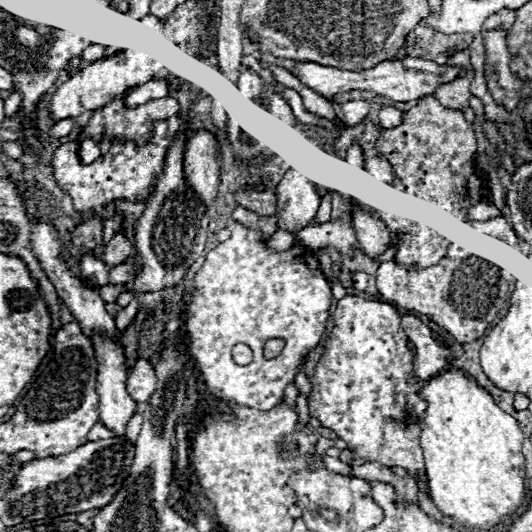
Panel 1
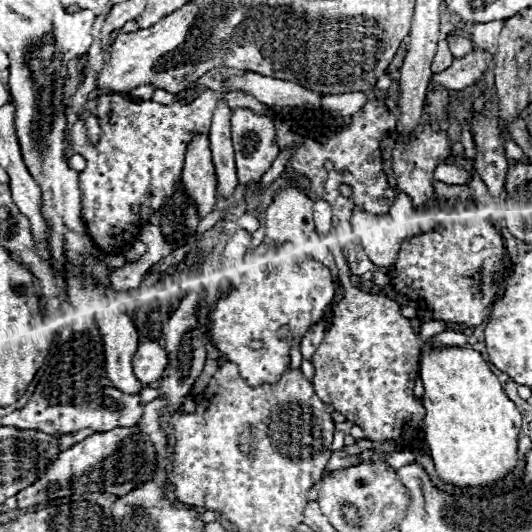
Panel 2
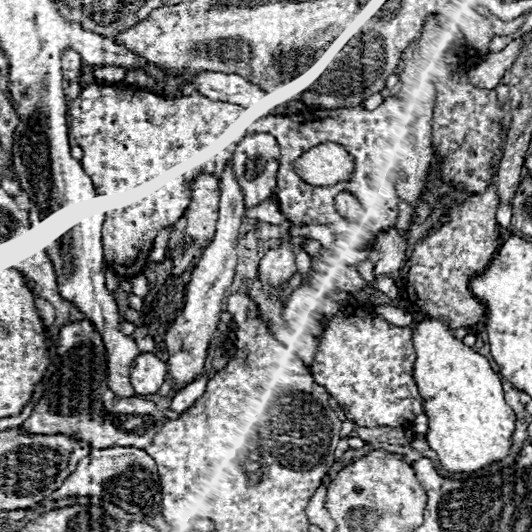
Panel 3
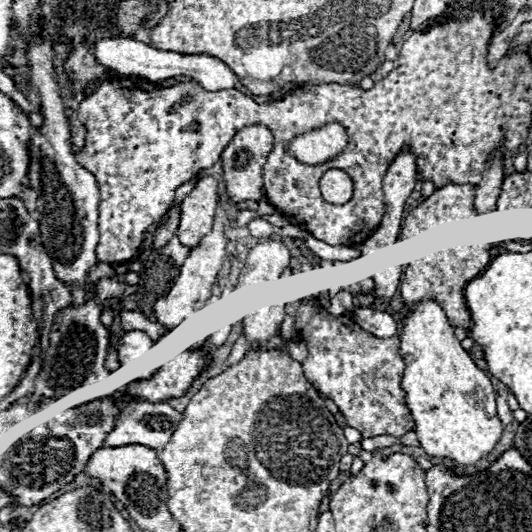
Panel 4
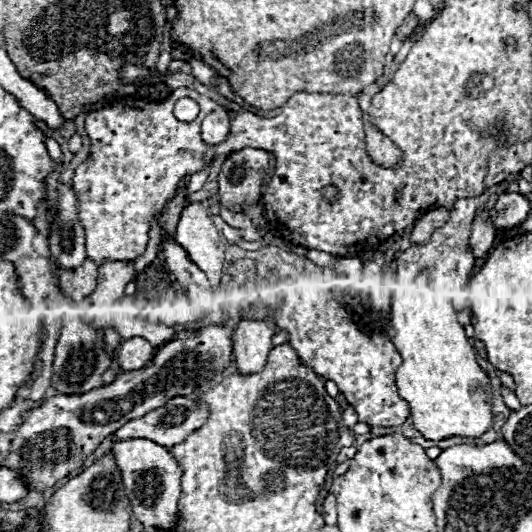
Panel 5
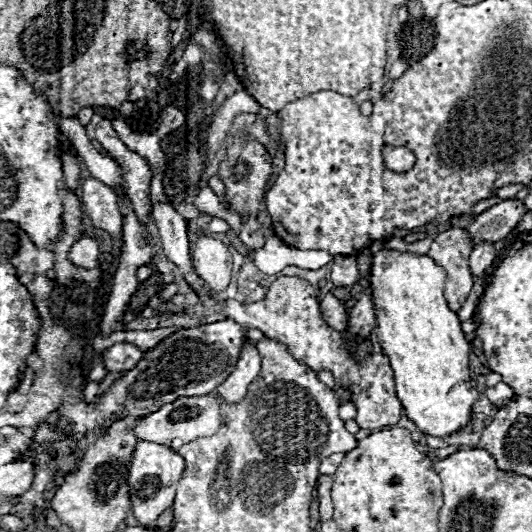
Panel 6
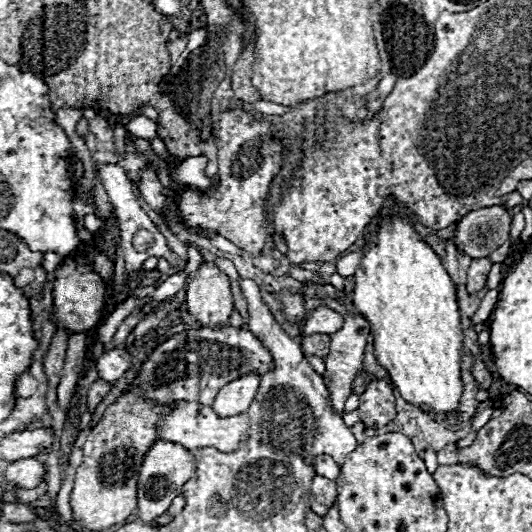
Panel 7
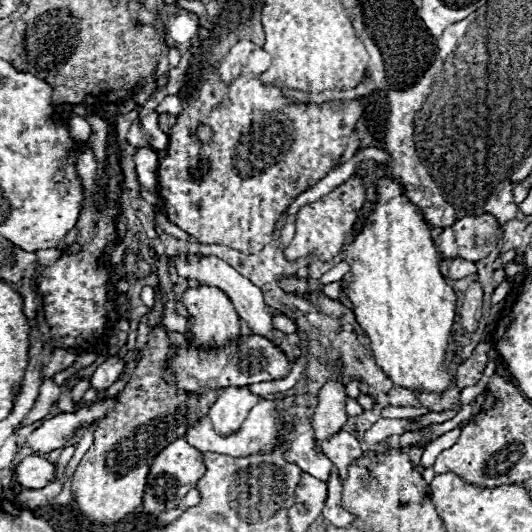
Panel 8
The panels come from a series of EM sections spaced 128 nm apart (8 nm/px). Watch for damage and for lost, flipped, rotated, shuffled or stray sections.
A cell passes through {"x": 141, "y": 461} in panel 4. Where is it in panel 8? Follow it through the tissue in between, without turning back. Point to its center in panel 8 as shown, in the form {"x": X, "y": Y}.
{"x": 176, "y": 470}

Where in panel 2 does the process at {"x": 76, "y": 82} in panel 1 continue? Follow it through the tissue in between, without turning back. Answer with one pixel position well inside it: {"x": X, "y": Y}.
{"x": 273, "y": 12}

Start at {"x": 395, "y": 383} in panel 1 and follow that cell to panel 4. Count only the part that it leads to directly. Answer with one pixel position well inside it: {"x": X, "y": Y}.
{"x": 363, "y": 374}

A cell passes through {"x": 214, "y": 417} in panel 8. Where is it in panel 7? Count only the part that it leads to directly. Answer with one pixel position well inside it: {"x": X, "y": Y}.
{"x": 235, "y": 399}

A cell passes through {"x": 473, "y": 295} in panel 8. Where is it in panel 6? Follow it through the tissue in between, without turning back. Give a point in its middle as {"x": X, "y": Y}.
{"x": 482, "y": 258}

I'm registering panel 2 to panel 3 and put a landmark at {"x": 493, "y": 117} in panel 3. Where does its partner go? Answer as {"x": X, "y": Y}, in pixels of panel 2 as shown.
{"x": 482, "y": 116}

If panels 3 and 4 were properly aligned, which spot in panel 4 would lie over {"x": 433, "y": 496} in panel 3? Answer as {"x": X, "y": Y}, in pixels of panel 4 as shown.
{"x": 431, "y": 506}

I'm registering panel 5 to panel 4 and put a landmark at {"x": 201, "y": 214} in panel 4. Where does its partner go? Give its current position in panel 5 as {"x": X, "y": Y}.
{"x": 200, "y": 224}

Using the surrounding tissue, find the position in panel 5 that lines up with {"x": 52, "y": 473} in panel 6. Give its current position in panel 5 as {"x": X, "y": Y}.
{"x": 57, "y": 473}

